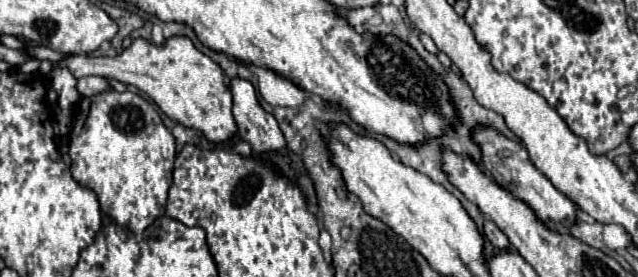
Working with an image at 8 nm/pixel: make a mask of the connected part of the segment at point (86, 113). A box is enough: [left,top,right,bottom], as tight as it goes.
[68,90,176,234]

